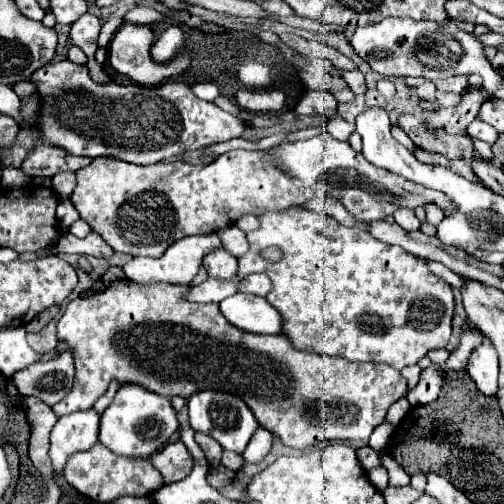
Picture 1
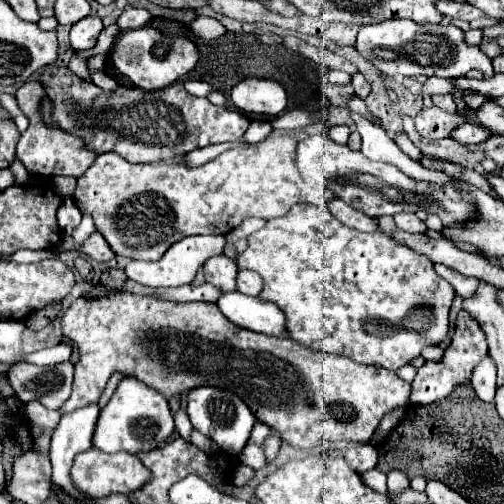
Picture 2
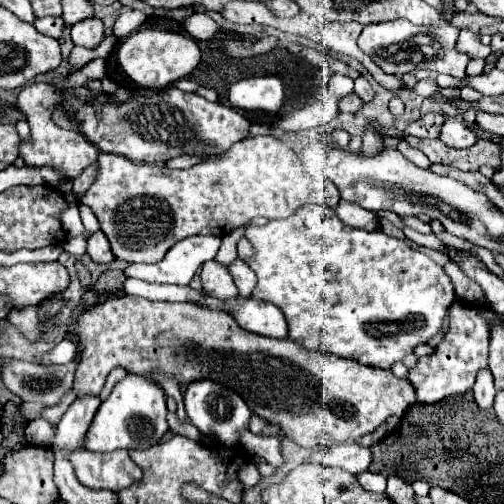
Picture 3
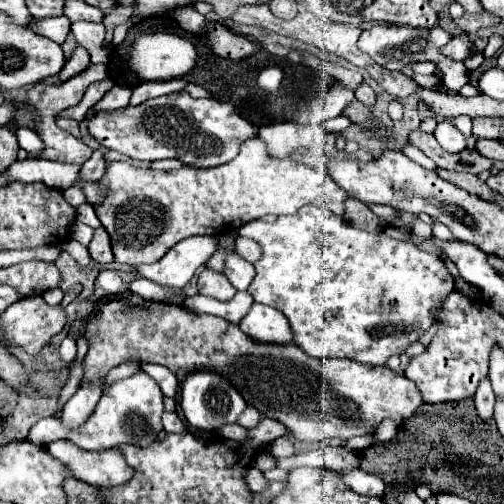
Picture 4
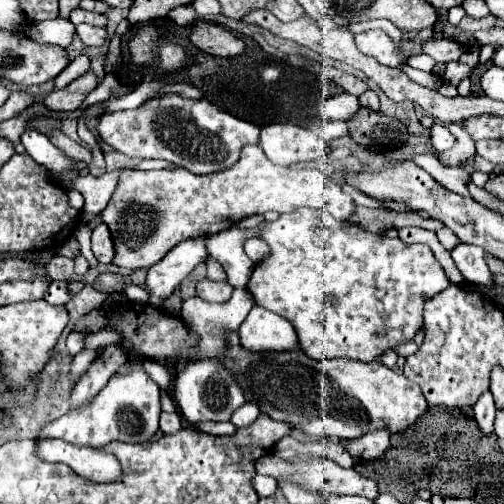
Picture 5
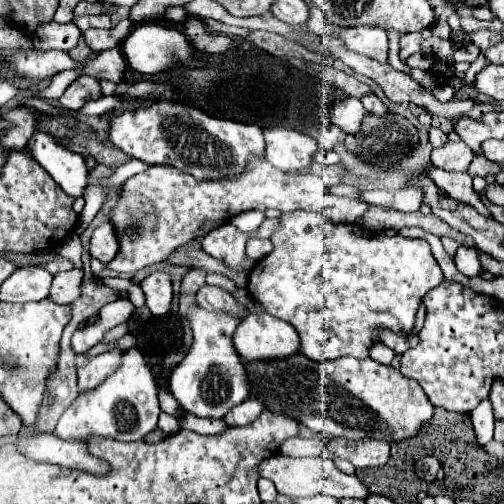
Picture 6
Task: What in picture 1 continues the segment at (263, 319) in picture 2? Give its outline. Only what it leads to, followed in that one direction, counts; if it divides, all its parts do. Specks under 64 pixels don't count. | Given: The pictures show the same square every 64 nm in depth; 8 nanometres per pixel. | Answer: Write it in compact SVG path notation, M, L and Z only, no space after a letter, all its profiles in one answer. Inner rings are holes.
M236 292L220 302L220 312L230 324L254 334L280 334L282 316L266 298Z

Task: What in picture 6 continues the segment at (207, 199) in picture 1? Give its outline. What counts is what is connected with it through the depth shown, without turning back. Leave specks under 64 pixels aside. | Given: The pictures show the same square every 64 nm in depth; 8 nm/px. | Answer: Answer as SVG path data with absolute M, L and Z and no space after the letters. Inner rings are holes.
M252 158L248 164L248 170L244 176L238 176L236 180L196 180L172 166L152 166L146 172L140 172L132 176L124 186L122 194L118 200L118 206L110 212L110 222L116 228L118 240L120 240L120 252L116 258L108 264L110 270L114 272L138 272L144 266L164 262L168 254L174 252L180 244L186 244L192 240L204 220L218 220L226 222L232 216L246 212L246 210L268 210L268 208L278 208L280 212L292 212L292 210L314 210L320 212L326 220L332 222L356 222L368 208L368 202L356 202L352 198L338 198L326 192L326 184L320 176L302 176L302 174L286 174L286 172L276 172L272 164L268 164L266 158Z

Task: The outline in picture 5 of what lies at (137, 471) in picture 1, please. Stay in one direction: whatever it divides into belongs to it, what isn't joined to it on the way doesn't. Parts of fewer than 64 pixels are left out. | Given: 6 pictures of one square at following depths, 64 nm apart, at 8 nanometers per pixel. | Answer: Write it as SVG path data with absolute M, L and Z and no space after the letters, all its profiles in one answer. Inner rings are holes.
M46 438L36 442L36 456L44 462L60 462L70 466L76 474L94 482L108 482L122 476L120 462L116 456L96 448L76 446L64 440Z

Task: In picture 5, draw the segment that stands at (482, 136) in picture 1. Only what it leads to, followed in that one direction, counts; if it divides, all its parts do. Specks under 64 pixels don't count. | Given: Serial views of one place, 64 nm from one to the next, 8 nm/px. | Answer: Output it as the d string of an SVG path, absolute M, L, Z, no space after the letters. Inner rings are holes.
M434 124L430 128L430 140L436 150L448 150L454 146L454 136L442 124Z

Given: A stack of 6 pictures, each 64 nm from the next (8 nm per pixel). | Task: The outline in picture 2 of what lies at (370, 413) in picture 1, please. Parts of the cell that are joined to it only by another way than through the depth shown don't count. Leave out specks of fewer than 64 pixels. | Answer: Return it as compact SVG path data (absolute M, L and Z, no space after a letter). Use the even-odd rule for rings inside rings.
M114 292L94 300L78 298L62 318L62 332L76 342L80 352L72 396L62 404L62 412L72 412L82 404L96 404L108 378L114 372L122 372L142 380L166 398L204 384L226 388L238 394L260 422L276 428L284 442L296 448L316 448L324 442L368 442L388 412L410 404L410 382L398 378L396 372L300 346L290 336L266 336L244 330L230 322L216 304L178 304L128 292Z

